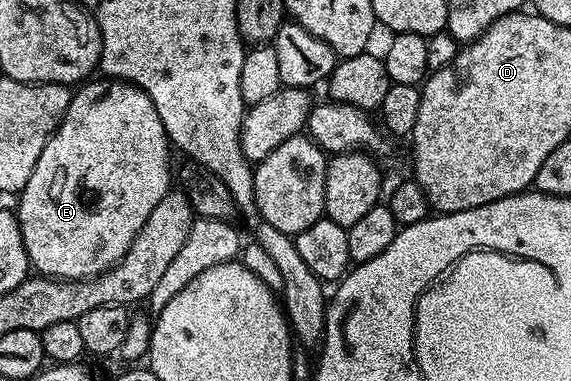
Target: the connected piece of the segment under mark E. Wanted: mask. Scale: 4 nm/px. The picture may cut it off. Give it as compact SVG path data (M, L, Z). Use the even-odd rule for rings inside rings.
M88 80L78 90L80 93L72 96L63 122L45 143L29 183L17 197L21 239L25 239L32 270L40 277L57 281L87 282L115 268L133 239L137 239L141 227L145 227L153 207L161 203L173 185L173 149L153 99L128 81L95 80Z

